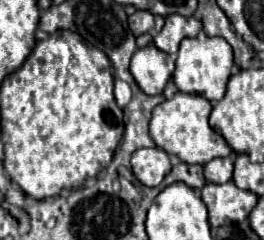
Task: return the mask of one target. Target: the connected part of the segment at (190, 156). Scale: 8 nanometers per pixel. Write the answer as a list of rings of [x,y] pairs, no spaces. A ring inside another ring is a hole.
[[[176,92],[172,100],[164,100],[162,104],[158,104],[154,108],[152,120],[150,120],[150,136],[158,148],[162,148],[168,154],[178,156],[186,164],[204,166],[218,156],[230,156],[232,150],[226,144],[226,140],[208,126],[210,110],[212,110],[212,106],[206,98],[202,98],[198,94]]]

